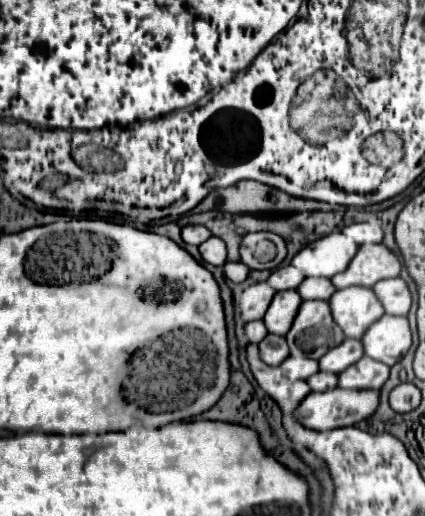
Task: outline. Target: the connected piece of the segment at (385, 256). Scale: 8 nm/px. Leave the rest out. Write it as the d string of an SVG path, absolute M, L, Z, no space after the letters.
M362 245L348 269L334 275L332 283L336 289L350 285L372 287L382 279L398 277L400 267L400 259L386 245Z

